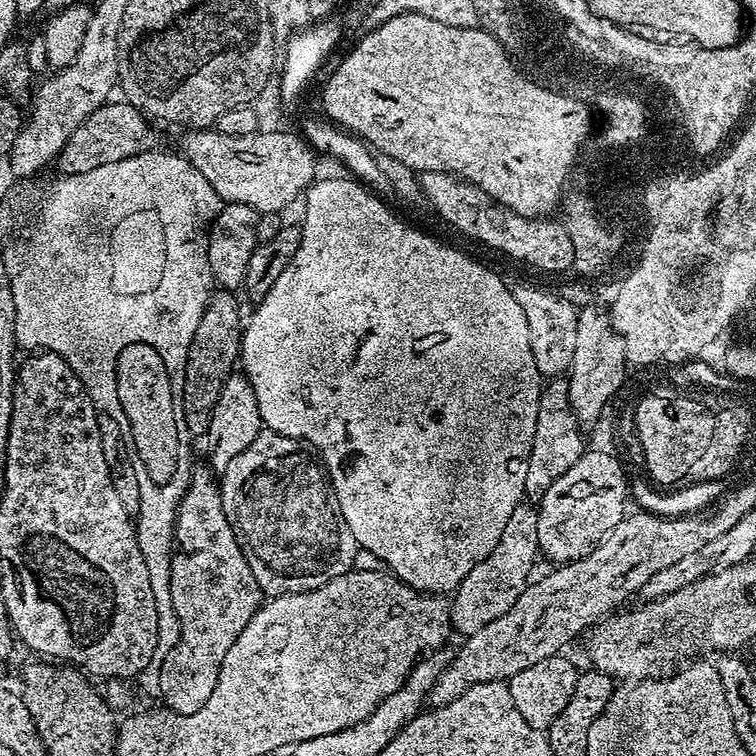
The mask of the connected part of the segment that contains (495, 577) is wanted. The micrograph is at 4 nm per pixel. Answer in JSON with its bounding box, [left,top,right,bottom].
[450,502,538,638]

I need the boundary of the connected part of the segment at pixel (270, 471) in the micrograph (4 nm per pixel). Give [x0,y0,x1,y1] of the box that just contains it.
[218,427,358,597]

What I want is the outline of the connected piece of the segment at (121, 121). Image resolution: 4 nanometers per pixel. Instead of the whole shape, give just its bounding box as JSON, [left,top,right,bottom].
[58,102,157,174]

